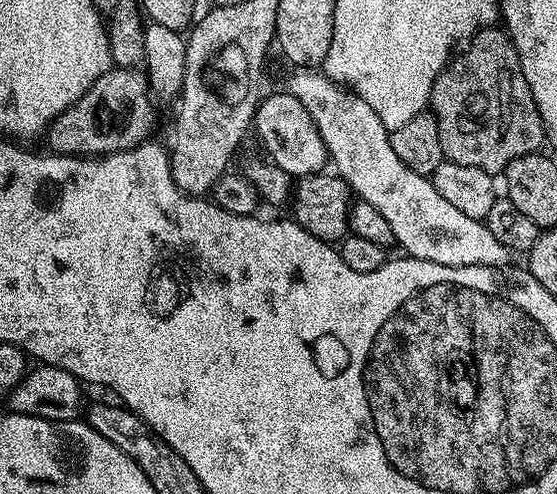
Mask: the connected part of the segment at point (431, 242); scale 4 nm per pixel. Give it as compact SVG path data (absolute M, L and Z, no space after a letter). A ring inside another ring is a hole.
M295 68L294 74L290 77L288 91L305 107L316 131L322 140L322 146L326 149L329 164L334 165L333 172L345 181L351 194L359 201L372 203L380 215L384 215L384 220L392 227L397 248L407 257L415 257L428 263L440 263L444 267L472 267L473 265L491 265L497 269L509 266L512 260L510 250L504 247L504 243L496 240L496 235L488 231L485 220L477 221L464 211L452 207L440 191L436 191L433 180L430 177L422 177L412 167L400 163L400 158L396 151L392 151L390 142L390 130L380 123L380 117L364 99L360 99L349 89L335 84L325 72L314 69Z

